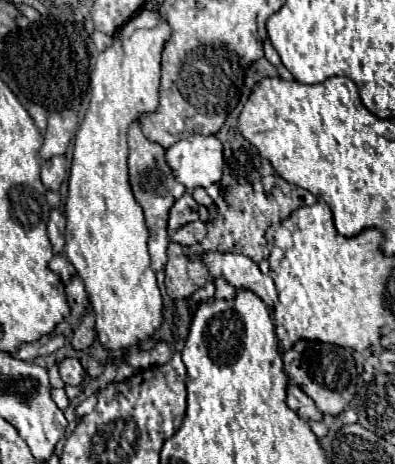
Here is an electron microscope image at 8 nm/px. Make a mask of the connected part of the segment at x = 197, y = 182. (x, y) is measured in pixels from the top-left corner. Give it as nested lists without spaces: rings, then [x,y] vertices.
[[[190,135],[166,149],[166,163],[188,191],[210,187],[222,177],[222,143],[214,135]]]

